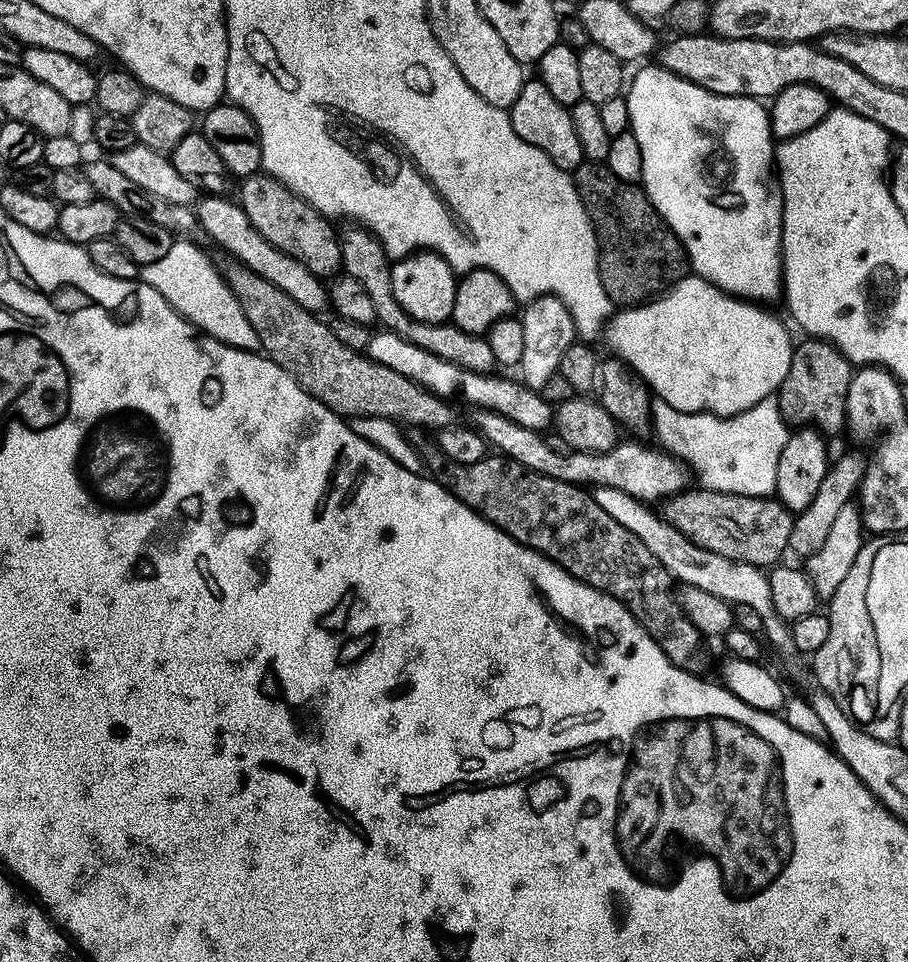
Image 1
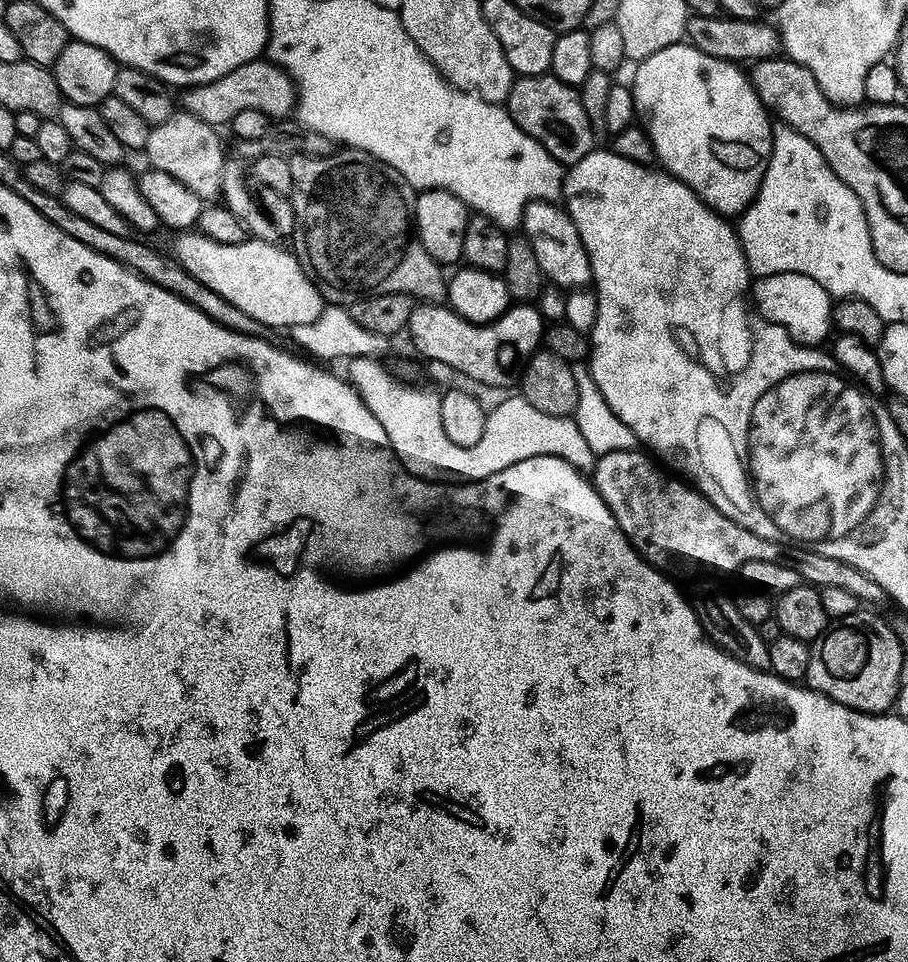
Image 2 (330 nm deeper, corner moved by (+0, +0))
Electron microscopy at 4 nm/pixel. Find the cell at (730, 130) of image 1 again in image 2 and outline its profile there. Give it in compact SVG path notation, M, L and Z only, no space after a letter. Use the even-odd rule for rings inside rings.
M687 42L671 44L666 46L666 50L658 50L658 54L650 54L650 58L639 61L635 68L636 77L630 80L632 97L636 99L636 111L639 119L642 121L643 127L647 128L649 138L654 142L659 167L676 180L680 180L690 190L694 190L694 194L698 194L698 198L707 208L714 209L725 218L739 217L758 194L760 183L768 169L770 154L772 153L772 130L774 127L773 121L770 119L770 113L758 98L758 94L754 90L751 79L746 75L745 69L739 64L733 64L731 60L710 58L710 54L702 54L702 50L693 48Z

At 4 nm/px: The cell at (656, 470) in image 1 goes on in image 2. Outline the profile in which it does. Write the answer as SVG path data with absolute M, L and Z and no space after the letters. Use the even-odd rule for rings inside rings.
M644 450L597 455L596 469L590 473L590 479L602 502L608 504L610 514L614 514L624 537L635 546L636 553L655 568L669 573L684 572L687 568L713 568L716 572L736 574L746 562L778 562L790 566L790 570L798 570L801 581L813 588L839 586L854 594L864 606L889 603L888 592L862 570L838 562L838 558L809 551L807 547L793 547L746 530L726 518L726 514L722 514L722 510L718 510L718 506L709 502L695 486L669 474L651 458Z

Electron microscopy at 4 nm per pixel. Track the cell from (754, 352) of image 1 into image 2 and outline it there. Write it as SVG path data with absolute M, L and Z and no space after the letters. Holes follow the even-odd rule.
M787 272L786 274L761 276L751 285L750 300L754 305L755 311L759 312L764 319L772 320L774 323L782 325L799 344L809 346L823 345L823 340L826 339L825 341L827 341L829 339L828 331L830 333L833 331L833 297L828 295L828 291L825 288L818 286L818 282L814 282L814 278L806 278L806 274L790 274Z

